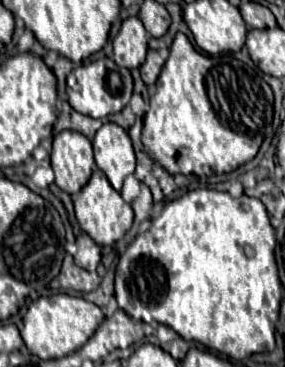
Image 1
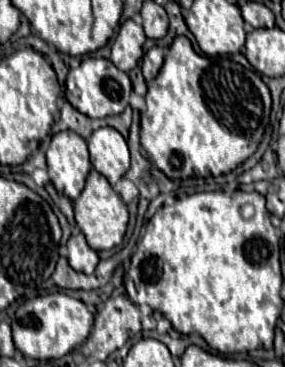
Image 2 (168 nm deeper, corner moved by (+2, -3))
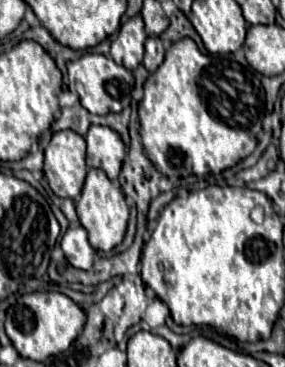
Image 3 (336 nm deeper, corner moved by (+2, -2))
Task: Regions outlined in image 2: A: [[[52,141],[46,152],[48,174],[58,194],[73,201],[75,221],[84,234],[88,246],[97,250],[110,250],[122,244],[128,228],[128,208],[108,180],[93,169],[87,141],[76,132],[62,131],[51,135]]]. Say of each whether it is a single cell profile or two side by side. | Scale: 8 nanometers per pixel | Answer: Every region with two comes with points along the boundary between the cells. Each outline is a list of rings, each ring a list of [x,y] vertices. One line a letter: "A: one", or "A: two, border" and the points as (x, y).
A: two, border (92, 168), (87, 174), (84, 187), (73, 201)

